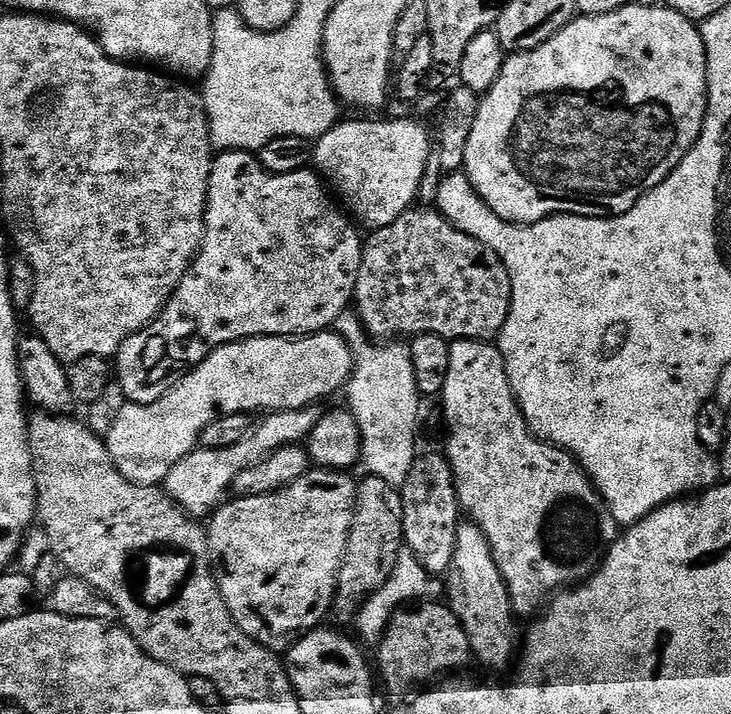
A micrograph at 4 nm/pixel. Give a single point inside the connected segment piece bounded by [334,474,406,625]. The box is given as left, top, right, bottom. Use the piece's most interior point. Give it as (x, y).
(376, 540)

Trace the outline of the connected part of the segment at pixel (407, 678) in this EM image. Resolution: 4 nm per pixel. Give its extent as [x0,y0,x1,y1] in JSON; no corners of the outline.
[378,598,474,688]

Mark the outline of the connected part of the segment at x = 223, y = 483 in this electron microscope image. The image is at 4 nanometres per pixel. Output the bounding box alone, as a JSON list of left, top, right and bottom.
[162,406,322,518]

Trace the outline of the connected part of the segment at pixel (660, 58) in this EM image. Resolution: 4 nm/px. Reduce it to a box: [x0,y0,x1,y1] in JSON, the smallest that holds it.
[462,2,708,224]

